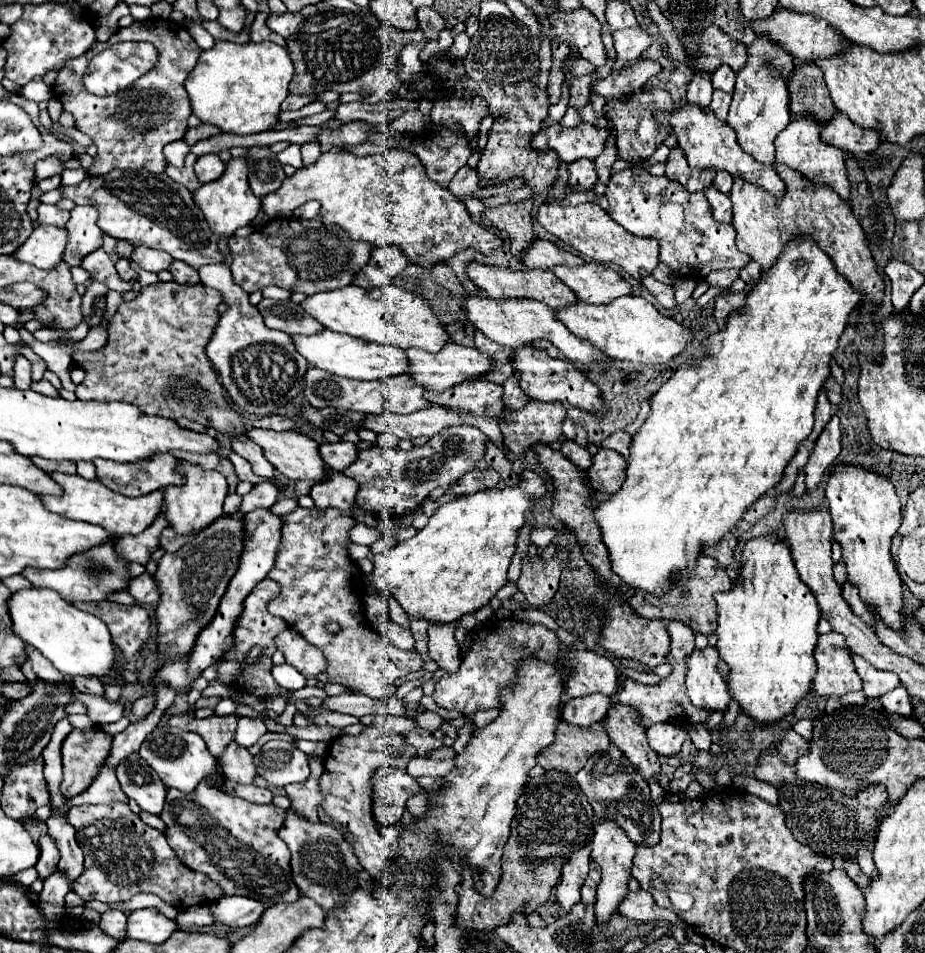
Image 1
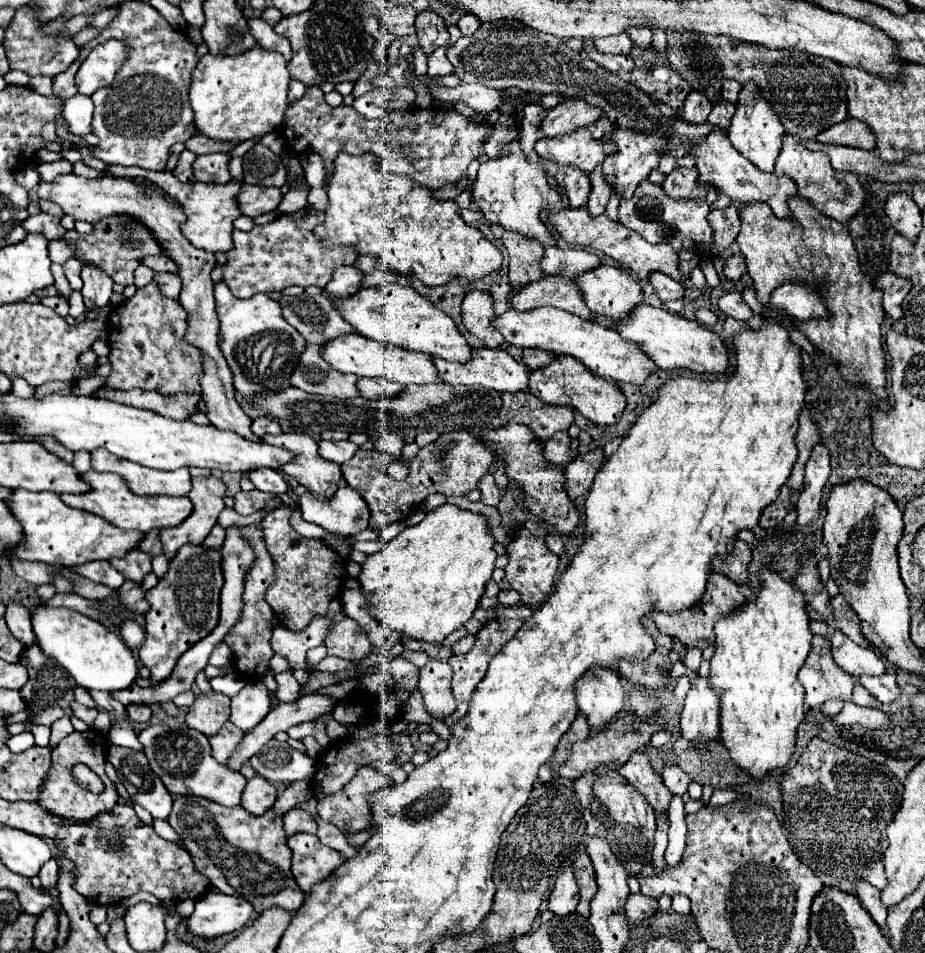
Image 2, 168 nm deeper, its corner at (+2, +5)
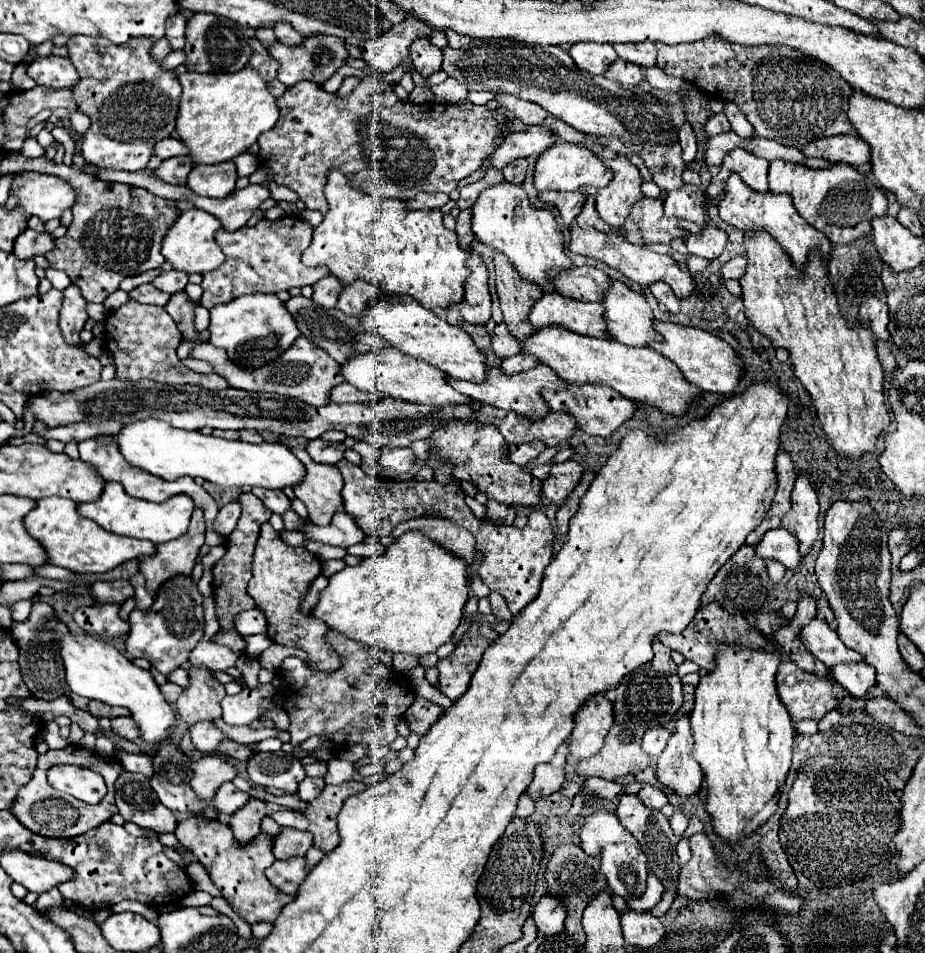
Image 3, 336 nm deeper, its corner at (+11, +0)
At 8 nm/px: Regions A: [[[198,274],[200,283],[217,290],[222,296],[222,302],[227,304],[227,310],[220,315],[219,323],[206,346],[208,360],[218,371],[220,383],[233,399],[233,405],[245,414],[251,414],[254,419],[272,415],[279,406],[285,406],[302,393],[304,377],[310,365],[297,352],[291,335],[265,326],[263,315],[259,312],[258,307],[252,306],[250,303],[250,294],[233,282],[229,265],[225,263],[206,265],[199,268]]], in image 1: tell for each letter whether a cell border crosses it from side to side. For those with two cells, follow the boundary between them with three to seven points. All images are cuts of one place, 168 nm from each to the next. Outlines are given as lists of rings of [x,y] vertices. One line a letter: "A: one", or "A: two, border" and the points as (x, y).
A: one

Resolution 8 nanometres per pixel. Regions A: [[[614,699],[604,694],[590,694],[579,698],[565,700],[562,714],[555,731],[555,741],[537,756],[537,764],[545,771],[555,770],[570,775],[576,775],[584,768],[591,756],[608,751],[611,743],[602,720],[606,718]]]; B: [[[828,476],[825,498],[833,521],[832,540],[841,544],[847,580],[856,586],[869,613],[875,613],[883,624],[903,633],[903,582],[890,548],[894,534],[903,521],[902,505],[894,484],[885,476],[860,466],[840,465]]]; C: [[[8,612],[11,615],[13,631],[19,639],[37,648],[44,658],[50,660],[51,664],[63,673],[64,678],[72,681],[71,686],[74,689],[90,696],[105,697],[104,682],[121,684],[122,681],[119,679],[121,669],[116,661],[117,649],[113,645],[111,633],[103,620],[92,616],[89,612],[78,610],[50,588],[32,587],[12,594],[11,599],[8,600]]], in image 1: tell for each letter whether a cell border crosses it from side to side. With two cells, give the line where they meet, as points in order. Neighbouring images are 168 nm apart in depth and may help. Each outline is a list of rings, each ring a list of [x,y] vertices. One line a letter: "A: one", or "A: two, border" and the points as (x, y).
A: two, border (561, 719), (581, 727), (589, 727), (597, 721), (601, 722)
B: one
C: two, border (70, 679), (75, 675), (79, 675), (82, 677), (97, 677), (103, 682)

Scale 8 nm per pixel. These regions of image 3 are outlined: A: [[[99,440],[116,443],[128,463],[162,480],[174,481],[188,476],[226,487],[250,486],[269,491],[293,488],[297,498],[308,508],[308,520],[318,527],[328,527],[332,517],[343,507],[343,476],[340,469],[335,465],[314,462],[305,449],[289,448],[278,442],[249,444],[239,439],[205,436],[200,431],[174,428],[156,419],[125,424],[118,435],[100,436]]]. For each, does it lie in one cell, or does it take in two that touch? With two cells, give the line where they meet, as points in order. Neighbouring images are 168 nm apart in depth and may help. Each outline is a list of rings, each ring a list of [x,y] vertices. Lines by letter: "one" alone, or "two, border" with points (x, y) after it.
A: two, border (290, 448), (304, 466), (305, 473), (303, 480), (293, 489)

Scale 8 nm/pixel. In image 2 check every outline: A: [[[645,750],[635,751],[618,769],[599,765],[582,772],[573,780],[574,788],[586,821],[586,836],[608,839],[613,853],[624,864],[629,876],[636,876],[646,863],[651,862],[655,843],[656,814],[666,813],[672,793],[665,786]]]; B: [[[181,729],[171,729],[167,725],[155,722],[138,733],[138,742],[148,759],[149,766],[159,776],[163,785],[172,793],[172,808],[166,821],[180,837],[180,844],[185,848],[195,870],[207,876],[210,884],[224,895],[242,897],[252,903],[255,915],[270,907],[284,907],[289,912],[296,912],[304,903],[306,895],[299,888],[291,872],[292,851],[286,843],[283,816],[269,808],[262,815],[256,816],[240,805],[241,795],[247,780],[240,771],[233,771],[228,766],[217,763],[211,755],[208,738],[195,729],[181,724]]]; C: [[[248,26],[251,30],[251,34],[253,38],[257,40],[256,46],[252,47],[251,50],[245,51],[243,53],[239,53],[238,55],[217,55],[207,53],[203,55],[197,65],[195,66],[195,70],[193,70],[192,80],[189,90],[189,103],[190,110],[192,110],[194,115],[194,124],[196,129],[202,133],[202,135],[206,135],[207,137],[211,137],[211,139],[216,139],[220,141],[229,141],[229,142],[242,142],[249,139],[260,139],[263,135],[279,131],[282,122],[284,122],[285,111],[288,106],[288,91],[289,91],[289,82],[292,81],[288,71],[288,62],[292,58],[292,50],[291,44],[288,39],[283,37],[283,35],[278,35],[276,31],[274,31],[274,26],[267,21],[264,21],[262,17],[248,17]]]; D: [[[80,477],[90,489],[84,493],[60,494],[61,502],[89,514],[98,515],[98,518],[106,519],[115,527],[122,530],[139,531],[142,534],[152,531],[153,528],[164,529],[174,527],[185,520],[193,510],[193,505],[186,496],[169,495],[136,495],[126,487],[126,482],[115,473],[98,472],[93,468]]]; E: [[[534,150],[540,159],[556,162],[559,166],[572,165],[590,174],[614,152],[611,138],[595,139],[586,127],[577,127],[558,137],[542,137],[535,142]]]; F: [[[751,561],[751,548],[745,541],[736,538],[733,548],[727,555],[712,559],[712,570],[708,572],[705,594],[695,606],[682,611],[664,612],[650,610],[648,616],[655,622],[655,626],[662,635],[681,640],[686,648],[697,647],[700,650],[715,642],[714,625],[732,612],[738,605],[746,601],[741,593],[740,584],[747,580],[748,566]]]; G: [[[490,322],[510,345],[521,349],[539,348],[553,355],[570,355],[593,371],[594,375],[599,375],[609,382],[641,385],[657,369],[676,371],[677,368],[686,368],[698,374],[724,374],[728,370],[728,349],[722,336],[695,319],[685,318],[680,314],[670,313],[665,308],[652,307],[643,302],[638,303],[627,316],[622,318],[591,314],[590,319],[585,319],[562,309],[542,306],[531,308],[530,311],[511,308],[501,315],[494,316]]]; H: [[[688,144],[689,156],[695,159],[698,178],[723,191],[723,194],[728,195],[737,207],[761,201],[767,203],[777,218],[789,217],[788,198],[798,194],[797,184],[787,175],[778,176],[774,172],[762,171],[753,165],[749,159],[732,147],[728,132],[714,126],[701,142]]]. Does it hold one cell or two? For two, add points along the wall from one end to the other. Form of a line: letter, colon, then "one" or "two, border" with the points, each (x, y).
A: two, border (616, 769), (648, 801), (655, 814)
B: two, border (173, 795), (194, 794), (205, 796), (222, 805), (239, 805)
C: two, border (256, 46), (277, 50), (287, 62)
D: one
E: one
F: two, border (712, 569), (721, 572), (739, 584)
G: two, border (589, 320), (604, 325), (614, 330), (623, 338), (626, 338), (658, 368)
H: one

